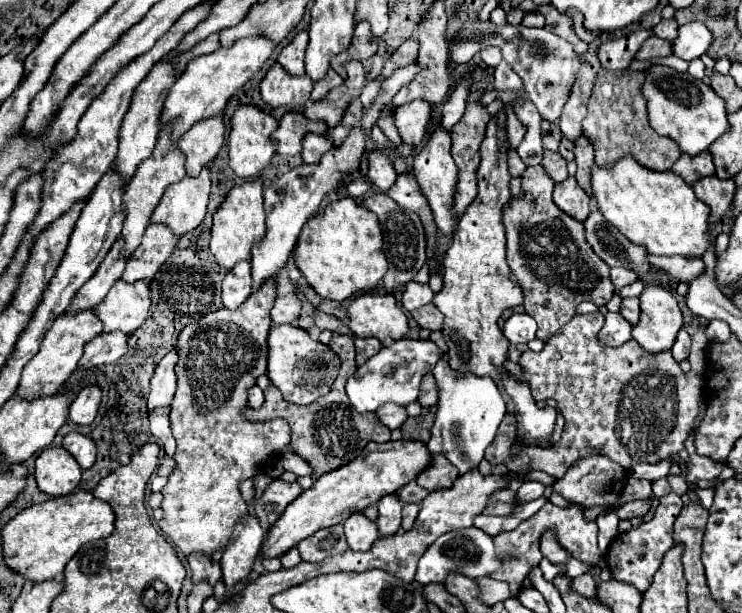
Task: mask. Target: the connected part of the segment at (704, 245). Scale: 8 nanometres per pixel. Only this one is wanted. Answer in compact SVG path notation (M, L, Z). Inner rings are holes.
M624 157L612 169L596 165L592 173L592 189L606 221L614 223L634 245L646 247L648 253L702 259L712 245L708 221L710 207L672 171L656 173L636 163L634 157Z

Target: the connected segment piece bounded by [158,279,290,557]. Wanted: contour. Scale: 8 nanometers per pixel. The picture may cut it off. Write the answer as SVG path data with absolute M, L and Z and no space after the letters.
M268 279L266 283L262 283L262 287L258 287L238 309L218 309L218 311L212 311L204 317L200 317L198 321L194 323L188 323L178 339L176 339L176 351L178 351L178 361L176 361L176 377L178 377L178 389L176 389L176 395L174 395L174 401L170 405L170 423L172 423L172 433L174 433L174 439L178 443L176 447L176 469L174 473L168 477L168 485L162 489L162 495L164 495L164 501L162 501L162 511L164 511L164 519L158 521L160 529L164 531L164 535L168 535L172 539L172 543L188 557L192 553L204 553L204 555L212 555L214 551L224 551L230 537L232 537L232 531L236 527L236 523L248 515L248 507L242 499L242 493L240 493L240 483L246 481L246 479L254 479L256 473L260 469L266 469L270 463L278 461L280 459L280 451L290 443L290 425L284 421L284 419L272 419L272 421L248 421L244 417L244 411L248 409L248 389L256 385L256 379L260 375L266 373L266 367L268 367L268 333L270 333L270 327L272 327L272 319L270 319L270 309L274 305L274 299L276 299L276 279Z

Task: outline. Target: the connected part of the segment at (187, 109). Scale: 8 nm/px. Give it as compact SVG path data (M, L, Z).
M252 35L252 37L244 37L238 39L232 47L218 47L214 53L208 55L200 55L196 59L192 59L184 73L178 77L178 81L174 83L174 87L170 89L170 95L166 97L164 103L164 111L162 111L162 123L170 123L172 119L180 117L178 123L172 125L172 135L174 135L174 143L176 139L186 133L196 121L208 119L210 115L216 115L220 111L224 111L228 99L246 83L254 77L256 71L260 71L260 67L268 61L268 57L274 53L276 43L272 39L268 39L266 35Z

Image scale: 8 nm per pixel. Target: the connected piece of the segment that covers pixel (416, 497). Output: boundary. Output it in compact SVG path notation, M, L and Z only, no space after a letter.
M410 481L406 483L402 489L400 489L400 499L406 501L406 503L420 503L430 491L426 491L424 487L420 487L416 481Z

